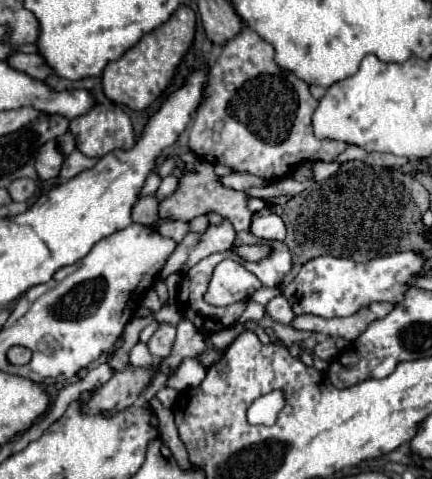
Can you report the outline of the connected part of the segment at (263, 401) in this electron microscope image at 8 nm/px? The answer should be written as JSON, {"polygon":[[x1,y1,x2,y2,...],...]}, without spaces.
{"polygon":[[272,391,268,395,262,395,250,405,248,421,250,425,272,425,282,407,284,407,282,391]]}

